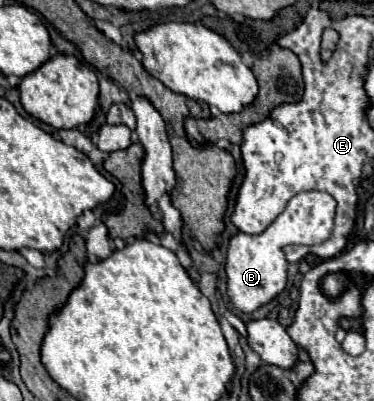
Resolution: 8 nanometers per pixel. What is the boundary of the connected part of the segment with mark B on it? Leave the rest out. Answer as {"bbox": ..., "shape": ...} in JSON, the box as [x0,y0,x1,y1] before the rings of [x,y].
{"bbox":[226,190,336,312],"shape":[[[310,190],[296,194],[286,210],[258,236],[250,236],[240,232],[230,240],[228,258],[226,258],[226,276],[228,276],[228,296],[238,312],[254,312],[260,306],[268,304],[276,298],[286,286],[286,268],[288,262],[284,258],[282,248],[286,244],[306,244],[308,230],[304,222],[314,222],[314,228],[320,228],[320,242],[326,242],[334,230],[334,214],[336,200],[322,190]]]}

